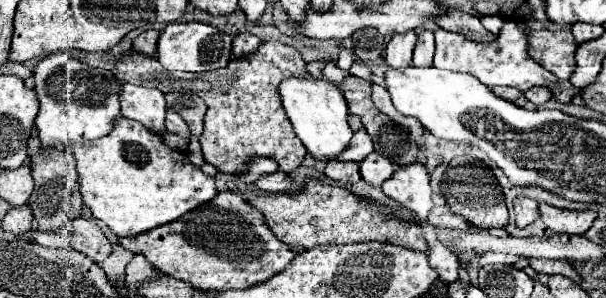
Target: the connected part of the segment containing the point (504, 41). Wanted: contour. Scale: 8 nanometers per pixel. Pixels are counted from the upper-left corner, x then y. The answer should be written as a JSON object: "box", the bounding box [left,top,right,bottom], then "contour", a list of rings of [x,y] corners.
{"box":[434,21,580,103],"contour":[[[506,21],[504,29],[500,31],[498,39],[492,43],[476,43],[468,41],[466,37],[458,33],[450,33],[444,29],[438,29],[436,33],[436,55],[434,55],[434,65],[438,69],[448,69],[448,71],[460,71],[460,73],[470,73],[476,79],[480,79],[488,87],[496,85],[506,85],[506,87],[516,87],[520,91],[528,91],[534,85],[550,87],[554,91],[554,97],[562,103],[570,103],[570,97],[574,93],[580,93],[580,89],[572,87],[570,81],[560,81],[552,73],[548,73],[542,65],[538,65],[530,53],[528,53],[528,27],[520,21]]]}

